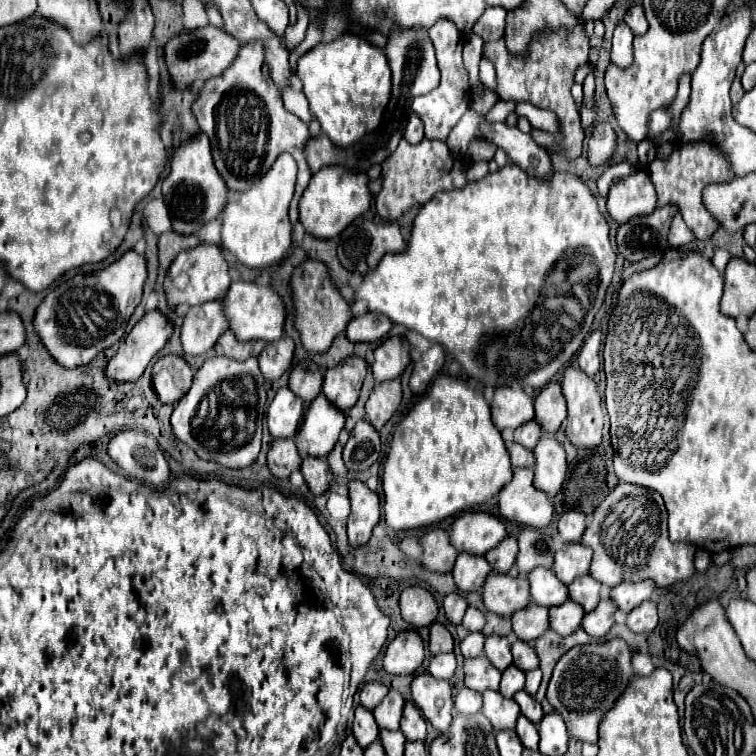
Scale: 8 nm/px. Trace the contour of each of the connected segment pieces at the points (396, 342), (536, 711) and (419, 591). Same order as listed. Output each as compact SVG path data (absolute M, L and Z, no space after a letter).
M389 337L375 349L371 373L375 383L397 379L409 365L409 343L403 337Z
M519 691L515 693L515 703L521 707L521 713L531 721L531 723L539 723L543 719L543 709L541 705L527 693L527 691Z
M423 587L403 589L401 599L399 599L399 607L401 607L403 621L407 621L415 629L429 627L435 621L437 611L439 611L433 595Z

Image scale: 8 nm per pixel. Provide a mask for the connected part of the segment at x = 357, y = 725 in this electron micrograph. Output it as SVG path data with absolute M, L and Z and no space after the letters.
M355 709L355 721L353 721L353 737L357 741L357 745L361 749L367 749L375 739L377 739L377 733L379 733L379 727L375 725L375 719L371 713L367 713L367 709Z

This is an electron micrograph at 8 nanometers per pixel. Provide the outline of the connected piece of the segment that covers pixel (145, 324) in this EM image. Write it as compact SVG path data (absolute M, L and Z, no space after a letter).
M149 311L131 329L115 357L105 367L107 381L127 383L143 375L149 361L163 349L173 333L173 325L159 313Z

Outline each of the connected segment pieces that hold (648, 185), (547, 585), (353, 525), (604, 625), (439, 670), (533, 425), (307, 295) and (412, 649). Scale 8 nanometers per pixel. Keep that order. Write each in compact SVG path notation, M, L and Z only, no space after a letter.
M635 171L609 189L607 211L613 221L627 223L635 215L649 215L657 207L657 193L647 173Z
M533 569L529 583L531 599L541 607L557 607L567 601L567 585L563 585L551 569Z
M349 481L349 499L351 499L351 515L347 519L349 545L359 547L369 541L371 531L381 517L379 497L365 483Z
M603 599L603 601L597 605L595 611L591 611L591 613L587 613L587 615L583 617L581 627L587 631L587 635L591 635L591 637L595 637L595 639L601 639L601 637L605 637L605 635L609 633L609 629L613 627L613 623L615 623L615 619L613 619L615 611L617 611L615 605L611 605L611 601L607 601L607 599Z
M441 653L441 655L435 655L429 663L429 673L435 677L435 679L451 679L453 673L455 673L455 655L453 653Z
M531 419L527 425L521 425L519 429L515 429L515 441L527 449L533 449L537 445L537 441L541 439L541 435L543 435L543 431L535 419Z
M305 261L301 263L291 279L289 279L289 287L291 287L291 299L293 299L293 307L295 307L295 329L299 331L303 349L309 353L323 353L331 347L333 339L343 333L343 325L347 325L347 321L351 319L349 313L349 303L341 297L341 293L331 285L327 267L323 267L323 263L319 261Z
M417 631L399 633L385 651L383 669L391 675L411 675L425 659L425 647Z

